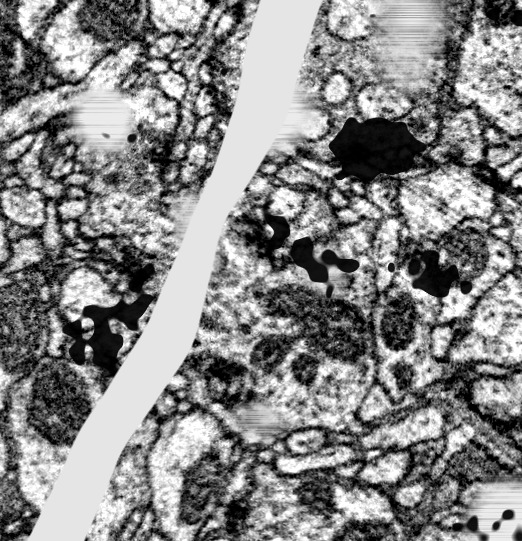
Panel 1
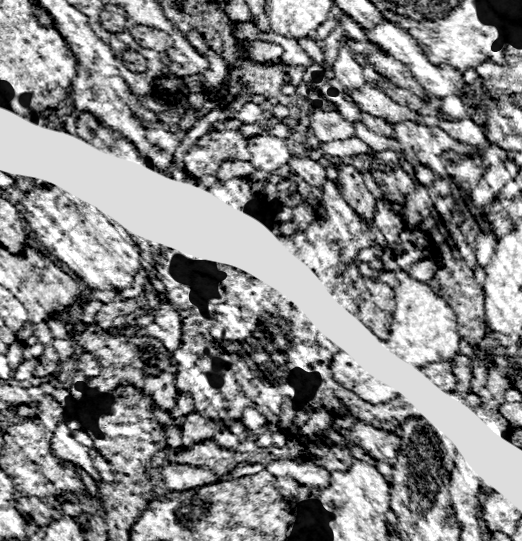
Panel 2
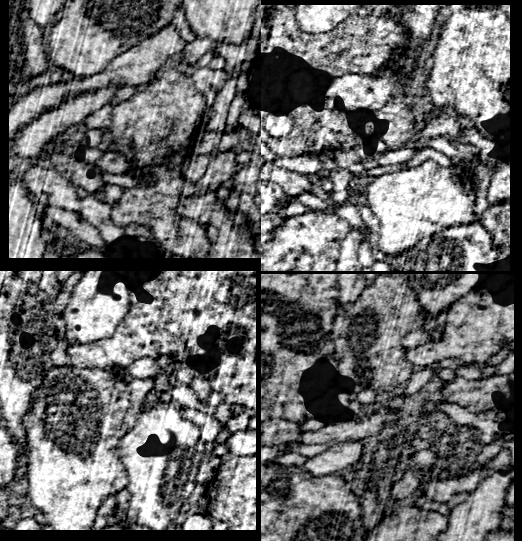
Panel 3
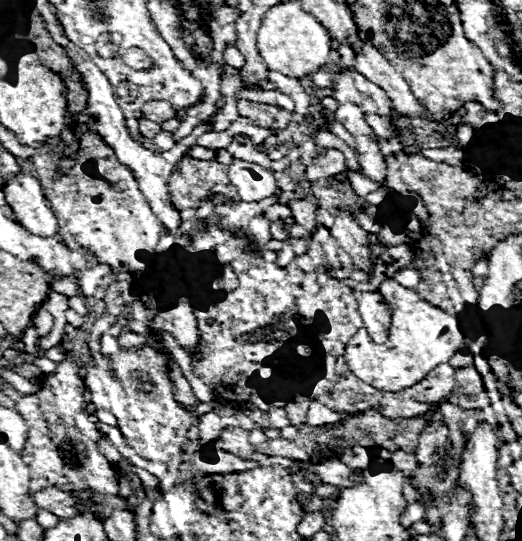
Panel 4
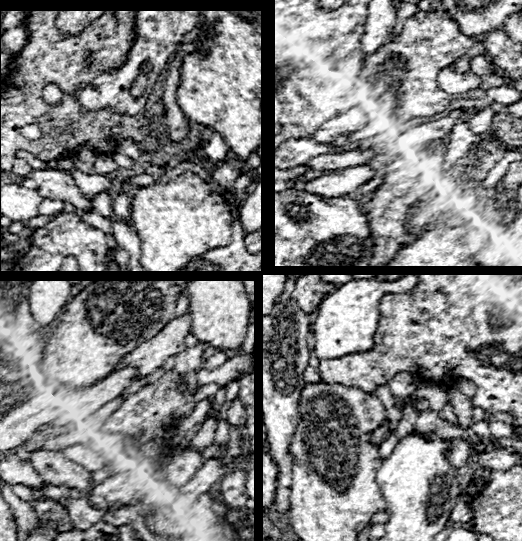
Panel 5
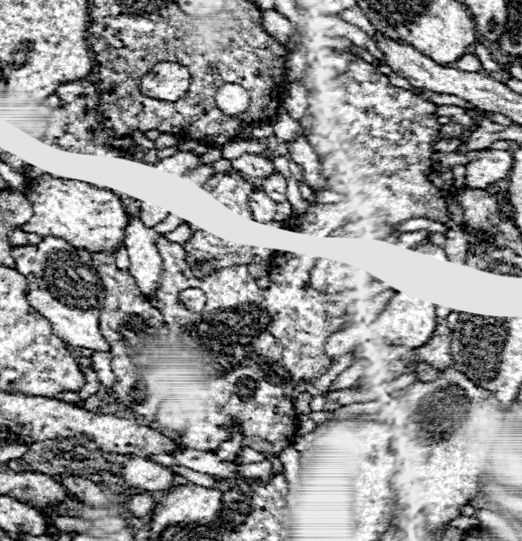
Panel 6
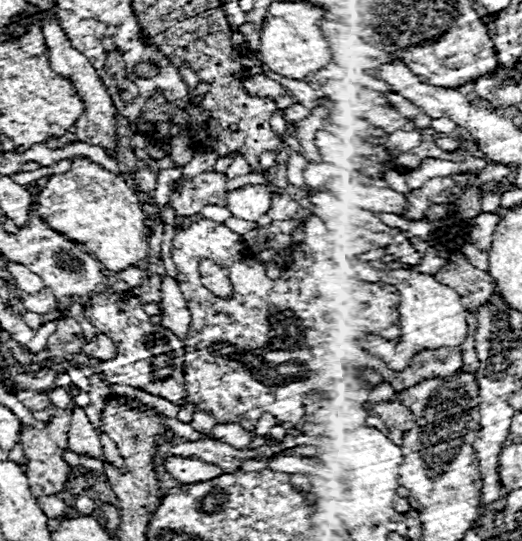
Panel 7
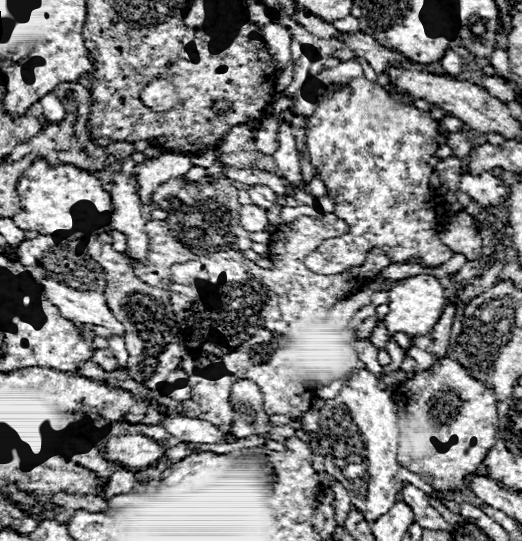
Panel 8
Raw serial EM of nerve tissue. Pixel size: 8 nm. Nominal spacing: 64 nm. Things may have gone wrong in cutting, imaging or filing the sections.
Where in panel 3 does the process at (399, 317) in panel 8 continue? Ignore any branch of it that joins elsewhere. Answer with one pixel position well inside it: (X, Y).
(99, 300)

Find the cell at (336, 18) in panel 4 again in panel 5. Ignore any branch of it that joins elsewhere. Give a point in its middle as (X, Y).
(149, 356)

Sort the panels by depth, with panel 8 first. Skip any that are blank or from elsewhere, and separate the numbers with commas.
8, 6, 1, 3, 5, 7, 2, 4

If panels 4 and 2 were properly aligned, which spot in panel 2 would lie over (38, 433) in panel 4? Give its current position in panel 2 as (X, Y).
(18, 448)

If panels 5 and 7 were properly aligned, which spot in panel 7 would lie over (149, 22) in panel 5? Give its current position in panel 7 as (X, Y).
(112, 25)

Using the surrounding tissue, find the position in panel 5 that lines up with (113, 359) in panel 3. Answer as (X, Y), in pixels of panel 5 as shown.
(367, 371)

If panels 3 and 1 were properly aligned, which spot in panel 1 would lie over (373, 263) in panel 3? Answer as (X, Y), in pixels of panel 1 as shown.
(403, 259)

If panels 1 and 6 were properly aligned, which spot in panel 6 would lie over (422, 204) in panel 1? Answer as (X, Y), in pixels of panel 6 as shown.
(105, 219)

